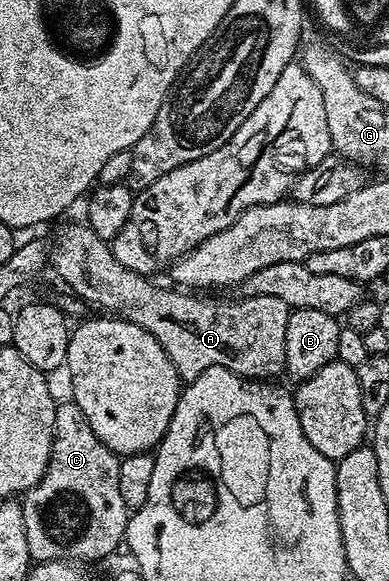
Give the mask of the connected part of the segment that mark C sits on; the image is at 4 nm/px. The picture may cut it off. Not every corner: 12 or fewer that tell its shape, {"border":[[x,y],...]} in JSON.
{"border":[[57,404],[42,478],[20,509],[33,561],[125,543],[121,457]]}

